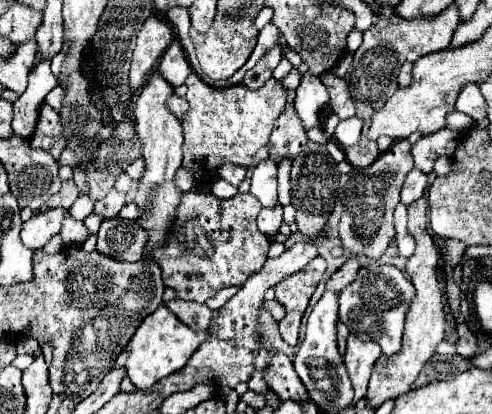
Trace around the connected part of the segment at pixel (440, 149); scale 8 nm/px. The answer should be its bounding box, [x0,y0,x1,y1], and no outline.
[412,128,460,174]

